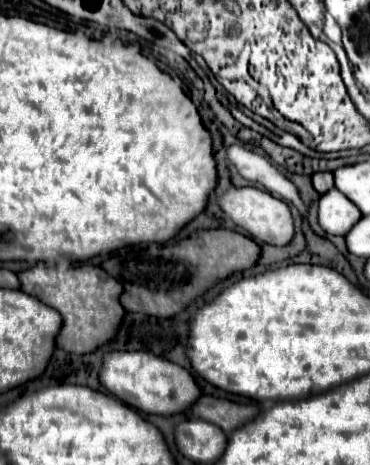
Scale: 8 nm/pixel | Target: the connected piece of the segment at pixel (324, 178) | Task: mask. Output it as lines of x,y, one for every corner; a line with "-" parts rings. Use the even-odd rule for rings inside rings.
316,172
312,176
312,184
314,184
316,192
326,194
330,188
334,188
334,174
332,172

